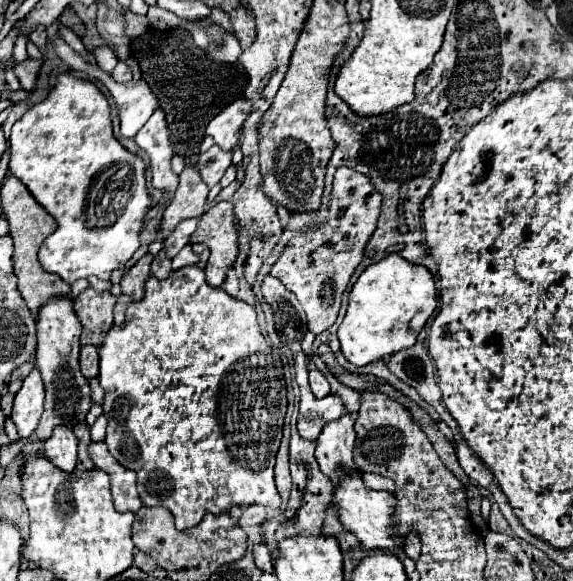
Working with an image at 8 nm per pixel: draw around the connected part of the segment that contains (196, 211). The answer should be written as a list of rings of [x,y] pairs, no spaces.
[[[186,167],[180,173],[180,185],[172,203],[164,211],[164,227],[174,229],[178,221],[188,217],[200,217],[206,211],[206,183],[202,183],[200,173],[194,167]]]

